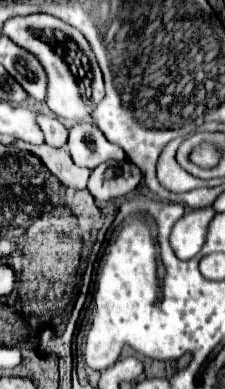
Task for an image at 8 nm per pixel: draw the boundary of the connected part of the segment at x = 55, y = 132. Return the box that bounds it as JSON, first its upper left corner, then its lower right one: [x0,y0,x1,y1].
[36,113,68,147]

